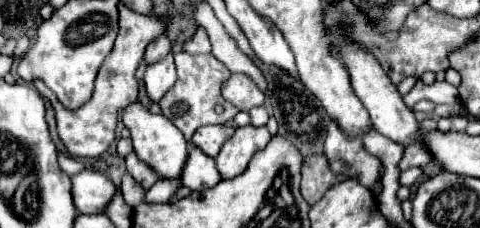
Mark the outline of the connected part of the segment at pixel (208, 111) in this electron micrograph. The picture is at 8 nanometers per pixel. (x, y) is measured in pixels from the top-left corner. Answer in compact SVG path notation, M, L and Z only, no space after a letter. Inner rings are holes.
M177 52L175 54L175 66L177 66L177 82L175 86L159 100L163 108L163 116L167 116L185 136L189 142L191 136L199 126L205 124L225 124L231 122L237 114L237 108L221 98L221 86L225 78L229 78L229 68L219 62L213 54L189 54L189 52ZM221 106L223 112L215 112L215 108Z

